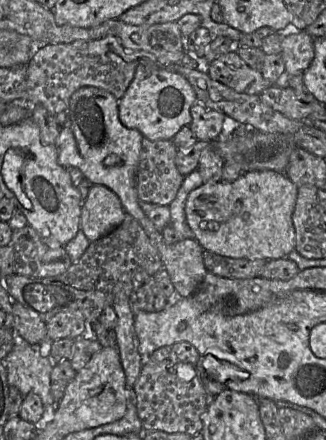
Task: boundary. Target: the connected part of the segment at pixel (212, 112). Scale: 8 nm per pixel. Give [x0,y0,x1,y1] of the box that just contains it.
[189,100,225,141]

